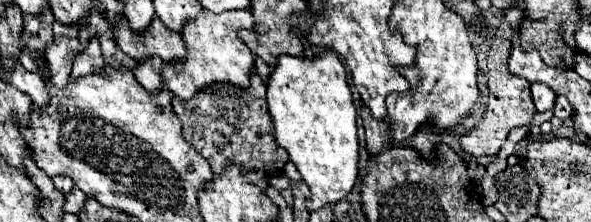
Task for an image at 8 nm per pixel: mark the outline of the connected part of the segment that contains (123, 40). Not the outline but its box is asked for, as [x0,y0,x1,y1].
[112,16,184,62]

